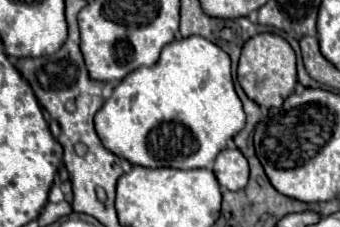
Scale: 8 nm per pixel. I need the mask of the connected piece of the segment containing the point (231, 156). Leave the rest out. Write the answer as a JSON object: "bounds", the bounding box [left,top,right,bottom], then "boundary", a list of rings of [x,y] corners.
{"bounds":[213,149,249,191],"boundary":[[[223,149],[215,159],[213,173],[221,187],[237,191],[243,189],[249,181],[249,163],[239,149]]]}

